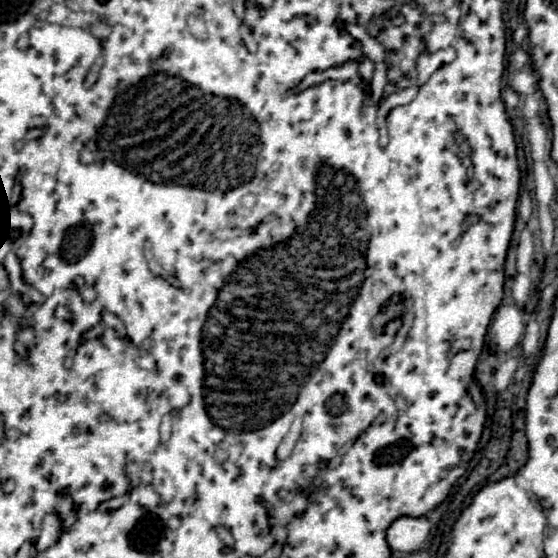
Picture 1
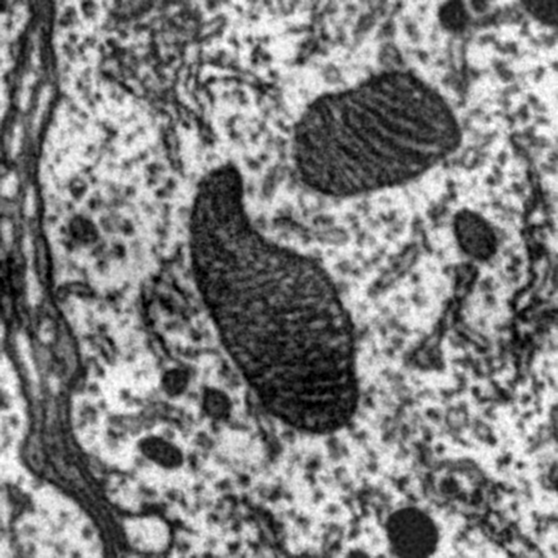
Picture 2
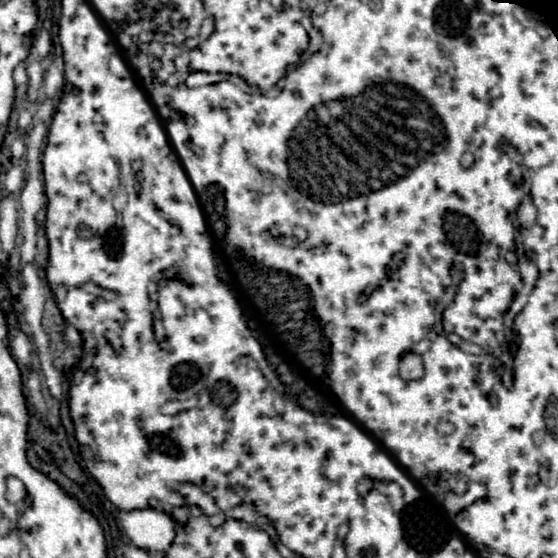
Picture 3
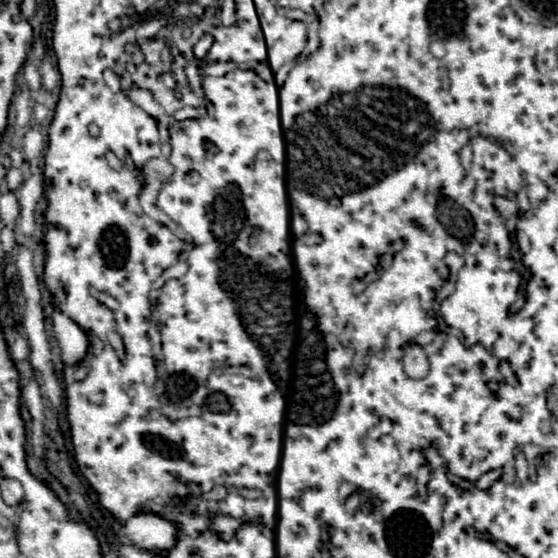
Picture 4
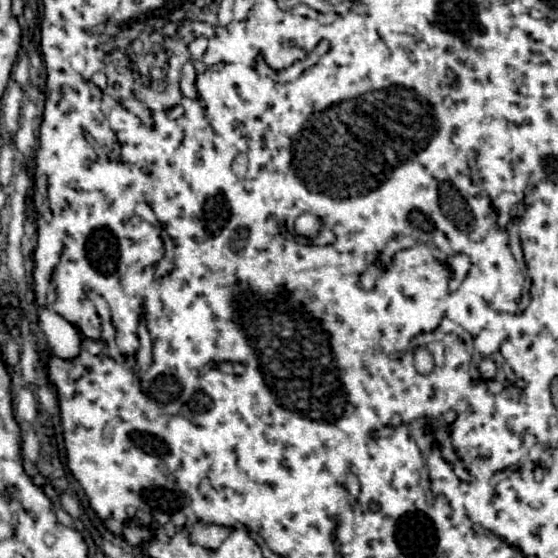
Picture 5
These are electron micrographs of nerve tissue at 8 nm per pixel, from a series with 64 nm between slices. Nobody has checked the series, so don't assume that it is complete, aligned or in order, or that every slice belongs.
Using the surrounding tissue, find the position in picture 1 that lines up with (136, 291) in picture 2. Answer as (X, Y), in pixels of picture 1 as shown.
(421, 291)

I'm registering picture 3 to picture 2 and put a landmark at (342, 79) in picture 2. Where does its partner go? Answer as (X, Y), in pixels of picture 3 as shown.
(337, 83)

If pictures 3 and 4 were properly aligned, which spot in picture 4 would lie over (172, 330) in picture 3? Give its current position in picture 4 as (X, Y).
(170, 338)

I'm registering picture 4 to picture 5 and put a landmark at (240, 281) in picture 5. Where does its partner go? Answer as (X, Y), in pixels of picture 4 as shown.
(254, 280)

